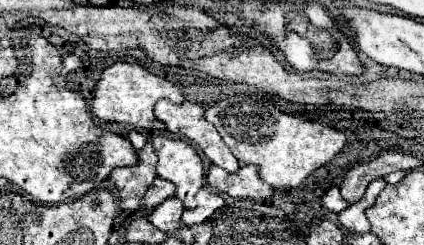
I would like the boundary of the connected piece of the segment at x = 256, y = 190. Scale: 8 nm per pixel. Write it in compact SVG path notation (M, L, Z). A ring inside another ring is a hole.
M212 166L208 172L208 184L220 192L234 198L252 198L252 200L268 200L274 196L274 188L262 182L258 176L258 166L242 166L236 174L228 174L226 170Z

